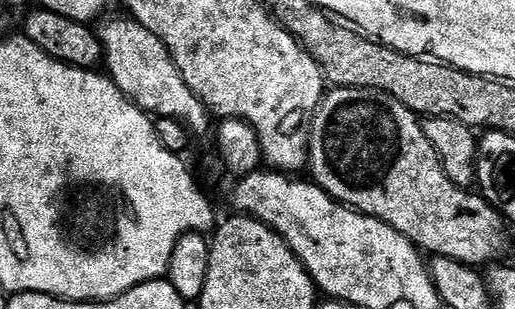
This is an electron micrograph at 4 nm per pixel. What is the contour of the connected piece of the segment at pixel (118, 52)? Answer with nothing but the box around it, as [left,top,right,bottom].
[98,19,210,134]

